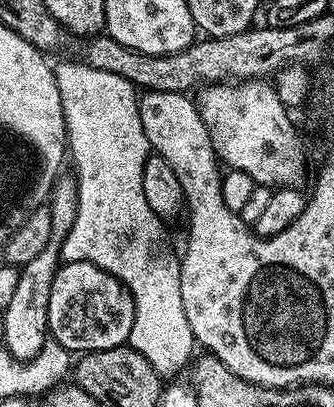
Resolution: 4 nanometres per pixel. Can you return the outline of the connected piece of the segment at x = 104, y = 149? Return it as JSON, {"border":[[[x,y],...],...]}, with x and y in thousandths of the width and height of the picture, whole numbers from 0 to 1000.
{"border":[[[251,160],[234,167],[198,204],[192,197],[183,214],[201,371],[231,418],[231,531],[201,582],[183,595],[183,636],[201,646],[278,646],[374,700],[374,710],[398,722],[404,749],[404,789],[395,794],[383,850],[440,877],[470,921],[524,926],[548,902],[569,899],[581,880],[584,835],[572,799],[560,799],[560,779],[548,769],[533,629],[482,627],[488,543],[452,514],[452,504],[440,504],[440,484],[428,484],[428,405],[446,393],[452,364],[440,327],[428,322],[428,297],[416,297],[416,224],[392,199],[356,189],[356,179],[320,179],[320,170]]]}

